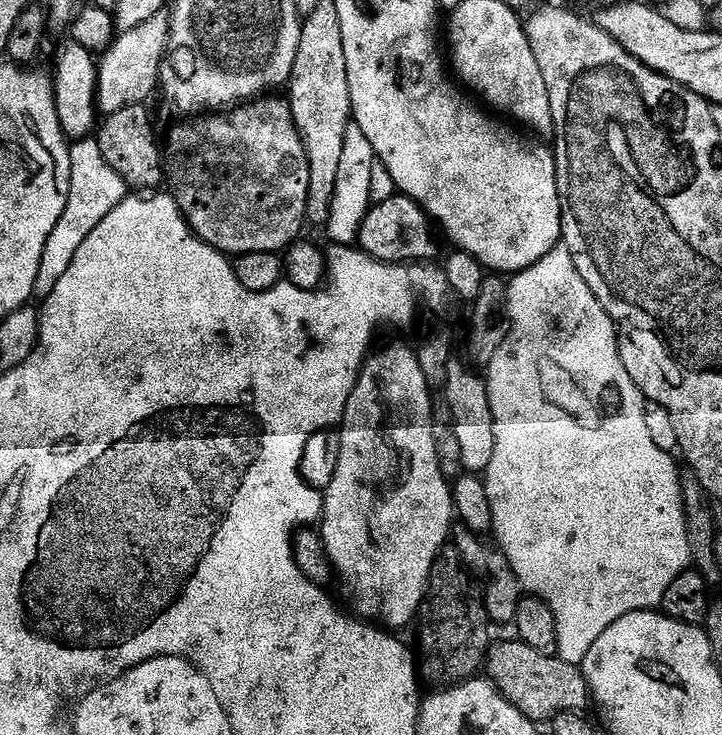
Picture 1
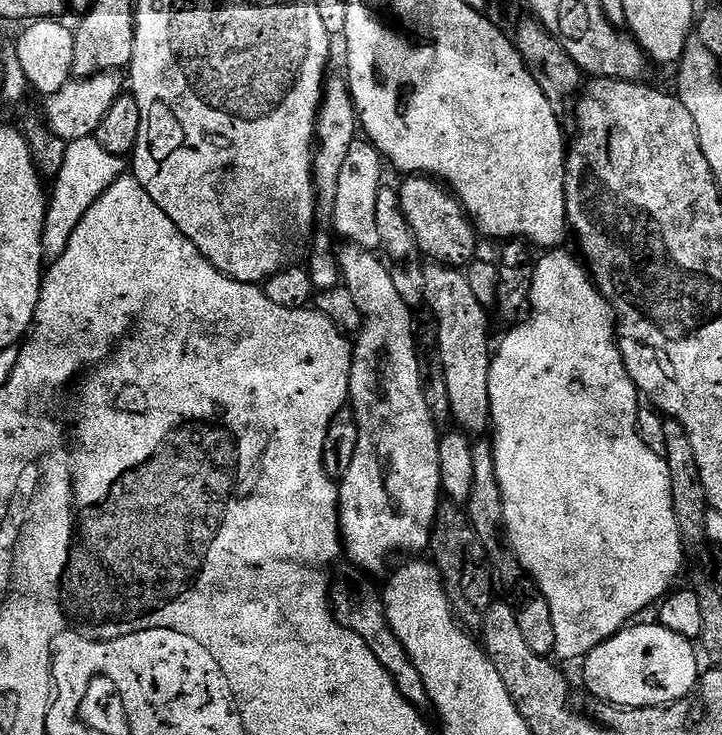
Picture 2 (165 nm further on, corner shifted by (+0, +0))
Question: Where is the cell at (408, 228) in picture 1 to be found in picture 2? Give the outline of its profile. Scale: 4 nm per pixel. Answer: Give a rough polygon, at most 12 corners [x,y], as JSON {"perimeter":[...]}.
{"perimeter":[[408,174],[402,214],[420,255],[467,269],[476,225],[439,179]]}

